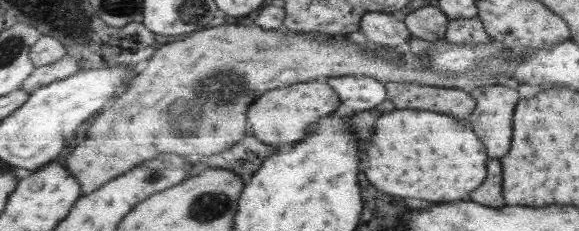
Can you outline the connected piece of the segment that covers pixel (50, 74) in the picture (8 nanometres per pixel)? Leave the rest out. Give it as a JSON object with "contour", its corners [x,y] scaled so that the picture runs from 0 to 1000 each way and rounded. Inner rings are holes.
{"contour":[[[119,234],[111,255],[100,264],[100,273],[67,290],[41,355],[38,381],[52,398],[66,394],[88,359],[97,359],[98,351],[117,342],[117,333],[135,320],[142,303],[138,290],[145,290],[145,281],[135,281],[135,264]]]}

